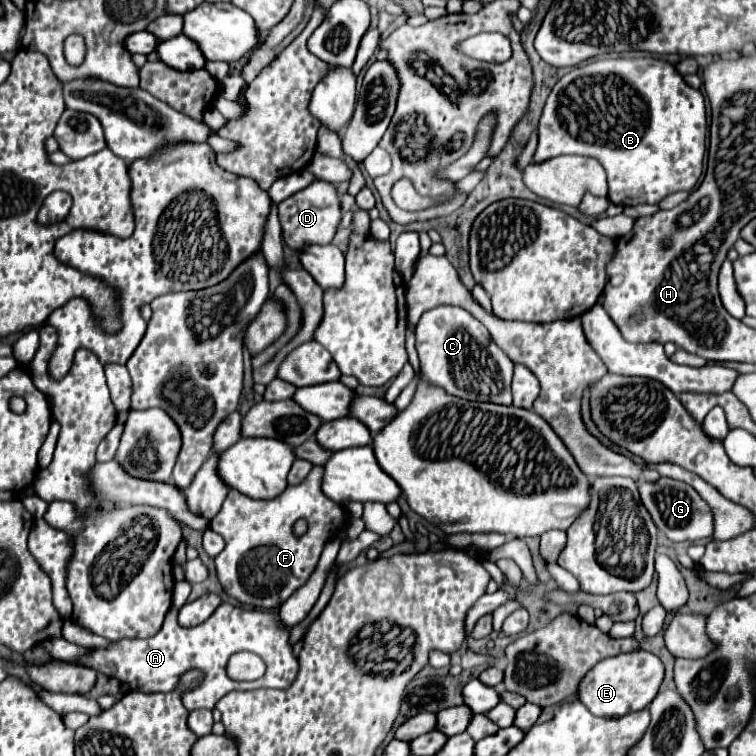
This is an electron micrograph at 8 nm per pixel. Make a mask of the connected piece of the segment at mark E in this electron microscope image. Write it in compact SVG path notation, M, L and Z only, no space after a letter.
M645 650L627 652L613 658L605 658L593 670L589 670L585 680L581 680L579 698L595 716L621 718L629 712L647 708L653 702L653 696L657 696L663 678L665 678L665 666L655 654Z

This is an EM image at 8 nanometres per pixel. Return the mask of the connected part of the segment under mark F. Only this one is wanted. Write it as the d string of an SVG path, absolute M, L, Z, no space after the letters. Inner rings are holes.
M315 466L301 484L287 486L285 492L273 500L253 500L239 490L227 494L209 528L225 540L225 550L215 558L215 566L219 582L229 596L241 604L269 610L279 608L309 580L325 544L337 538L345 526L345 508L323 494L321 482L323 466ZM299 518L309 524L305 538L293 536L293 524Z

